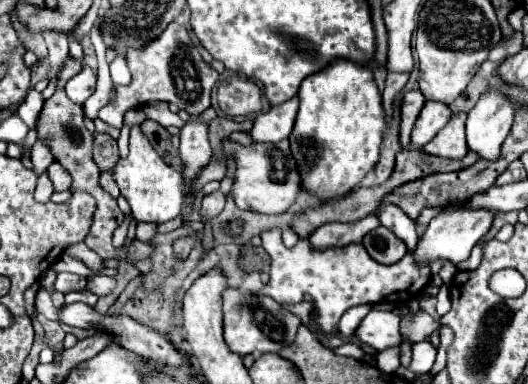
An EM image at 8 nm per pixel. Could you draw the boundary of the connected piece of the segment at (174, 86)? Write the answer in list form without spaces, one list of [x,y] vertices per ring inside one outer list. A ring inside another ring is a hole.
[[[170,22],[158,38],[146,42],[142,48],[128,48],[126,62],[132,74],[132,82],[128,86],[116,86],[114,100],[108,102],[98,114],[104,122],[116,128],[122,126],[122,116],[126,110],[156,100],[174,102],[180,106],[180,110],[186,110],[190,116],[202,114],[210,106],[210,92],[220,76],[210,64],[202,60],[198,48],[190,40],[188,28],[178,22]]]

